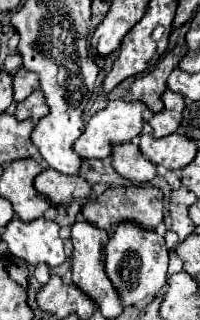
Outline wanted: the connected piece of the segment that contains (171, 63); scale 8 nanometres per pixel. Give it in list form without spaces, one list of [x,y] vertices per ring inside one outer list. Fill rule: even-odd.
[[[167,53],[153,71],[149,71],[147,75],[133,81],[133,85],[129,89],[131,99],[145,103],[149,111],[159,113],[163,109],[161,95],[167,89],[167,77],[177,67],[179,61],[181,61],[181,57],[177,57],[173,53]]]

